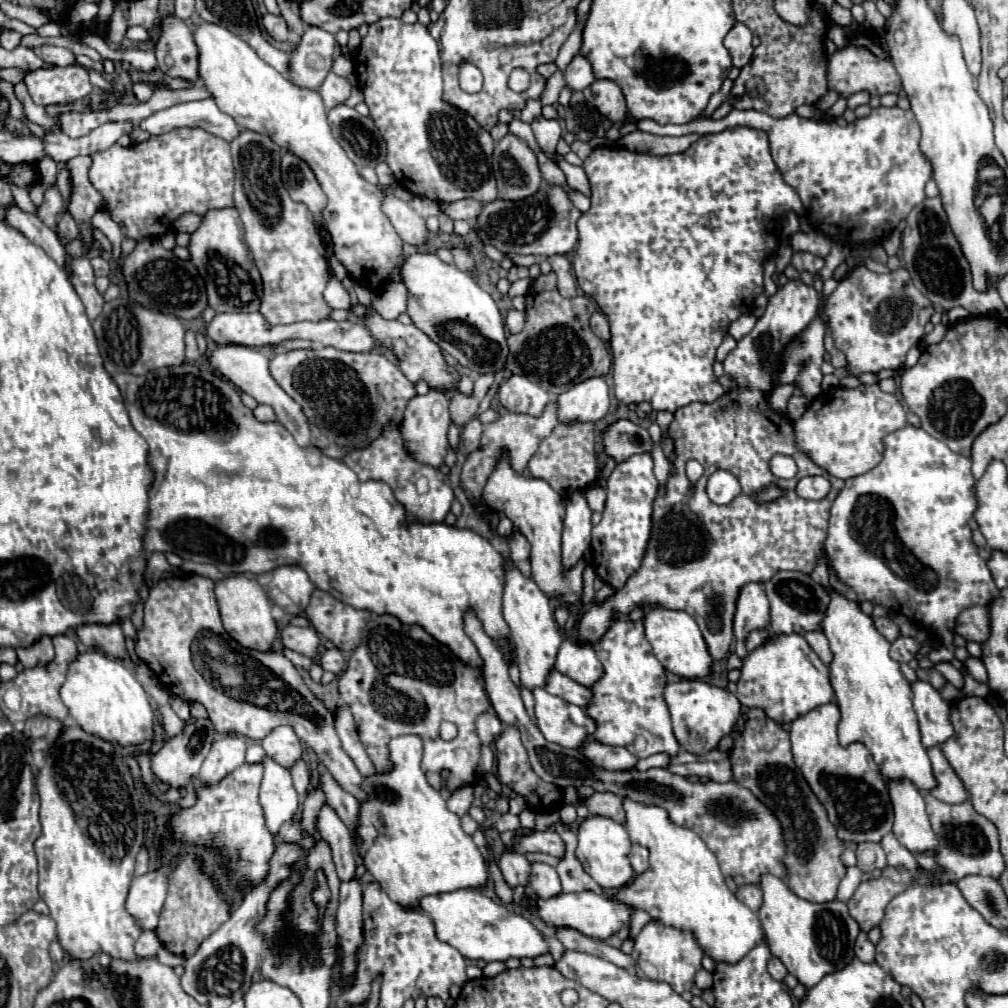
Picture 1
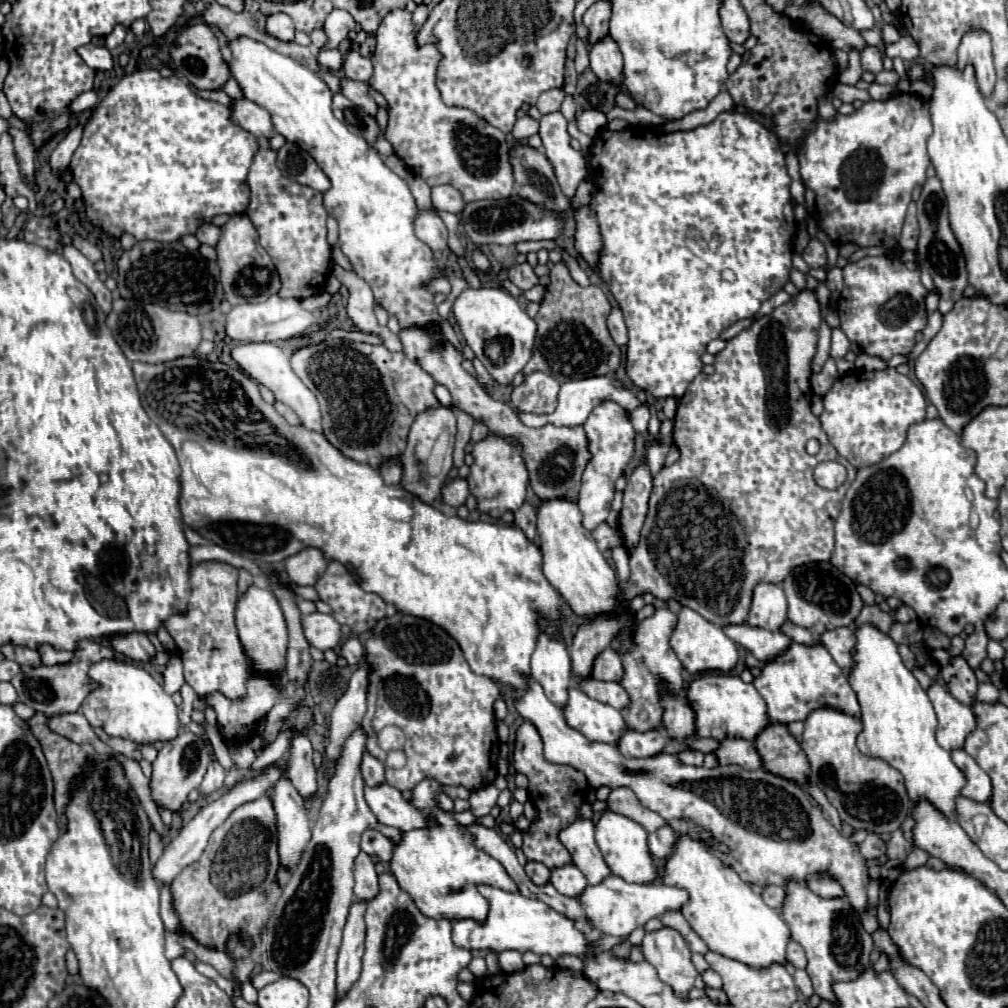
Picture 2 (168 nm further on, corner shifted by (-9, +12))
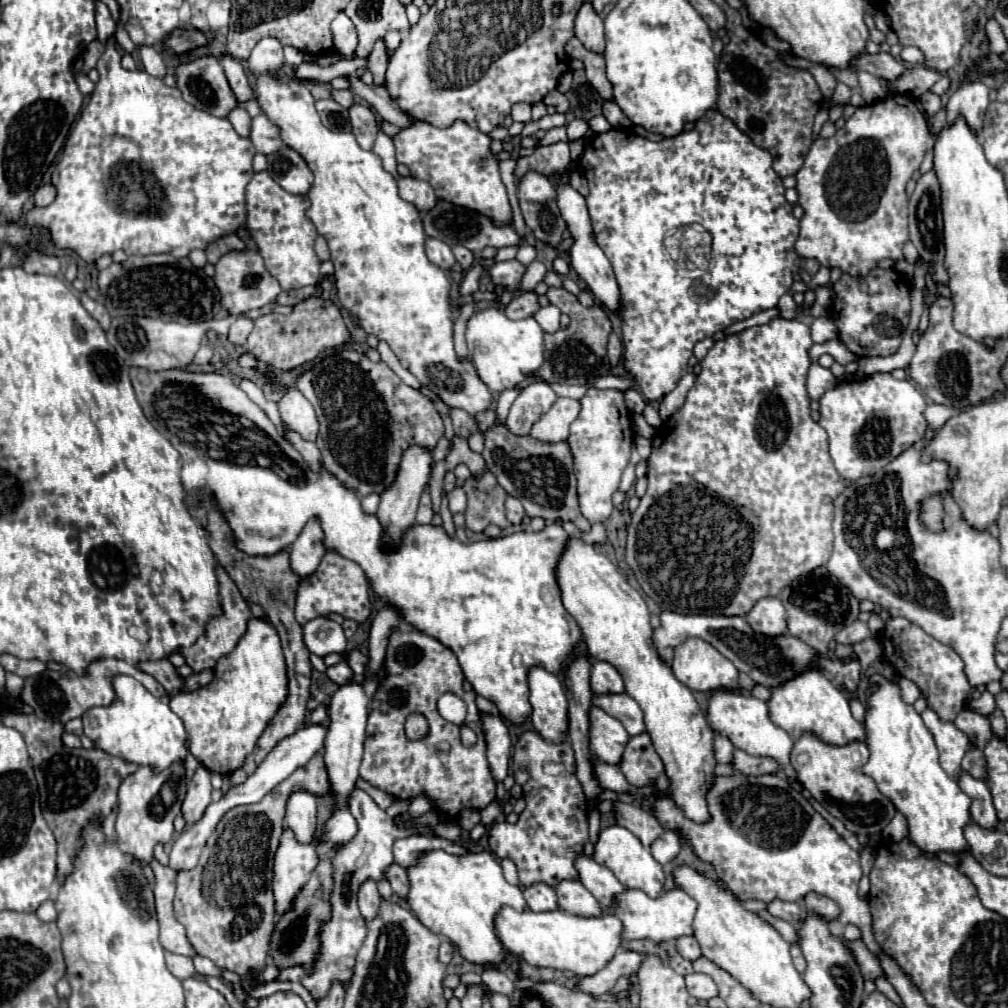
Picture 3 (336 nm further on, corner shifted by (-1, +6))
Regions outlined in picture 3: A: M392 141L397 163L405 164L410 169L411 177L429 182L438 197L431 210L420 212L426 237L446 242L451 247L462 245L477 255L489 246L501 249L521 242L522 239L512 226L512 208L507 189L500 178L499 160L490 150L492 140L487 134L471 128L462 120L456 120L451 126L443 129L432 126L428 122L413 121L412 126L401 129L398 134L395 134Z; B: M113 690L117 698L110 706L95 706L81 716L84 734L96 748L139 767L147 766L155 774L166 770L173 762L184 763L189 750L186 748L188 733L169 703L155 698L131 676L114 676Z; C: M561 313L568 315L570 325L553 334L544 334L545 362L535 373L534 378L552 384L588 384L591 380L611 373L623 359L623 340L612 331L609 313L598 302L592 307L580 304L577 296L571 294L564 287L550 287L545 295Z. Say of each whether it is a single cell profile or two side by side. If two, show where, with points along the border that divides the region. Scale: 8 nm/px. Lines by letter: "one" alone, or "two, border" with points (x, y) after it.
A: two, border (438, 199), (444, 199), (479, 211), (496, 225), (511, 225)
B: one
C: two, border (612, 331), (609, 334), (606, 346), (606, 355), (611, 368)

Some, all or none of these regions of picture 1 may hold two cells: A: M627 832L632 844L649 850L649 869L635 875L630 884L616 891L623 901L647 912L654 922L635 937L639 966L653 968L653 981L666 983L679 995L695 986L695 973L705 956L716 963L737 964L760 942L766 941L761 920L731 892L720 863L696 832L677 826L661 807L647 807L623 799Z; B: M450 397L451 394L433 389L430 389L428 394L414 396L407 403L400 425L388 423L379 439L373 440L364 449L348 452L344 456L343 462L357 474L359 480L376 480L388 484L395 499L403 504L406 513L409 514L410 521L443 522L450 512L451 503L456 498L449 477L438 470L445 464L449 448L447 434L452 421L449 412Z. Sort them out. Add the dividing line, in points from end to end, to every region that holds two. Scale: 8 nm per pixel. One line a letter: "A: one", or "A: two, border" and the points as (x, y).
A: two, border (654, 922), (657, 921), (666, 926), (688, 931), (705, 955)
B: two, border (400, 425), (402, 443), (406, 451), (421, 463), (437, 469)

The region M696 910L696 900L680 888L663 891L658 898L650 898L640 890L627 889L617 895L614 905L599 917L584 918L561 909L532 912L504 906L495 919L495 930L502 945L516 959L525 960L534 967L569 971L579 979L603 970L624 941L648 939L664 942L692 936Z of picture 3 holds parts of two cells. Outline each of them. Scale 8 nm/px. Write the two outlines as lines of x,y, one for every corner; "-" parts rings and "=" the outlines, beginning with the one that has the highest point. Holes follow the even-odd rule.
680,888
663,891
658,898
650,898
640,890
627,889
616,896
612,907
607,908
607,912
615,914
624,925
624,941
648,939
656,942
676,941
680,936
692,936
696,910
696,900
=
504,906
495,919
498,939
516,959
525,960
534,967
569,971
576,979
592,976
611,962
624,943
623,928
620,918
608,912
599,917
584,918
561,909
532,912

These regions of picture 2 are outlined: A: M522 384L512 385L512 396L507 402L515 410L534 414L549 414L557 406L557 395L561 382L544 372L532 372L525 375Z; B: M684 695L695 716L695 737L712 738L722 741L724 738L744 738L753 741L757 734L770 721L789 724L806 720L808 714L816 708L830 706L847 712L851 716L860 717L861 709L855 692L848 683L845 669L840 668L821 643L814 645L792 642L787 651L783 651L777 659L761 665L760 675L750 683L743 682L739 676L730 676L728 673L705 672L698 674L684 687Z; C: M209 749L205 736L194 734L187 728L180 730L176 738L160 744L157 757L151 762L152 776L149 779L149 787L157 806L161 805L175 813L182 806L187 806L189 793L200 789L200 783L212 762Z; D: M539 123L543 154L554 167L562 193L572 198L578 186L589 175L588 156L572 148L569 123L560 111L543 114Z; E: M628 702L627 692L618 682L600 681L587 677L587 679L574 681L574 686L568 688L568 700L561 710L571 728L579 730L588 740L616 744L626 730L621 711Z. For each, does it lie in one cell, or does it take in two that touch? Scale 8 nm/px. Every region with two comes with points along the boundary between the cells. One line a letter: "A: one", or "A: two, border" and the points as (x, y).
A: one
B: two, border (752, 683), (765, 703), (767, 715), (771, 720)
C: one
D: one
E: two, border (574, 686), (577, 686), (589, 697), (612, 705), (620, 711)

